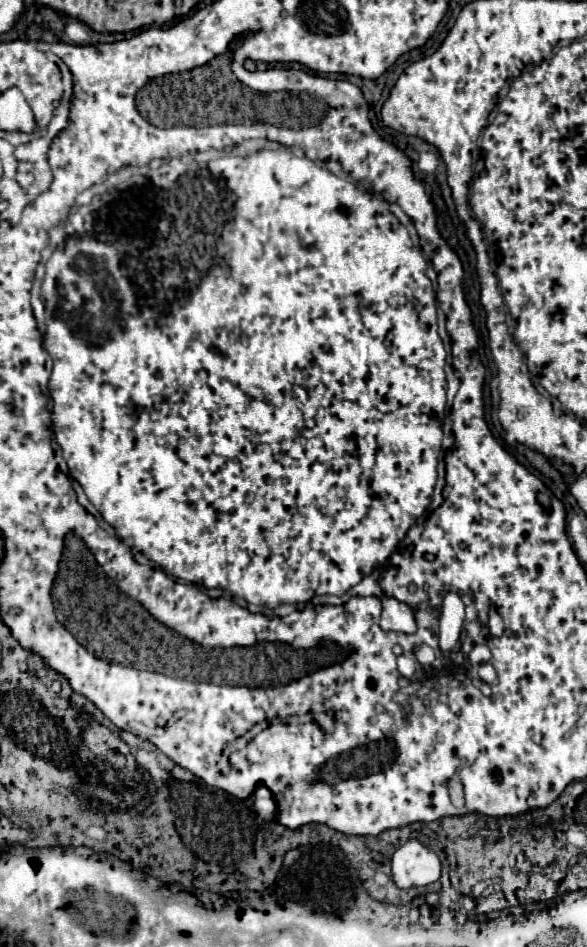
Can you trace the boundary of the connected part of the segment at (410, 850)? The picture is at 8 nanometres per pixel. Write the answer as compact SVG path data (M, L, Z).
M409 840L403 844L391 860L393 882L399 888L413 888L413 886L427 886L439 880L441 876L441 862L417 840Z

